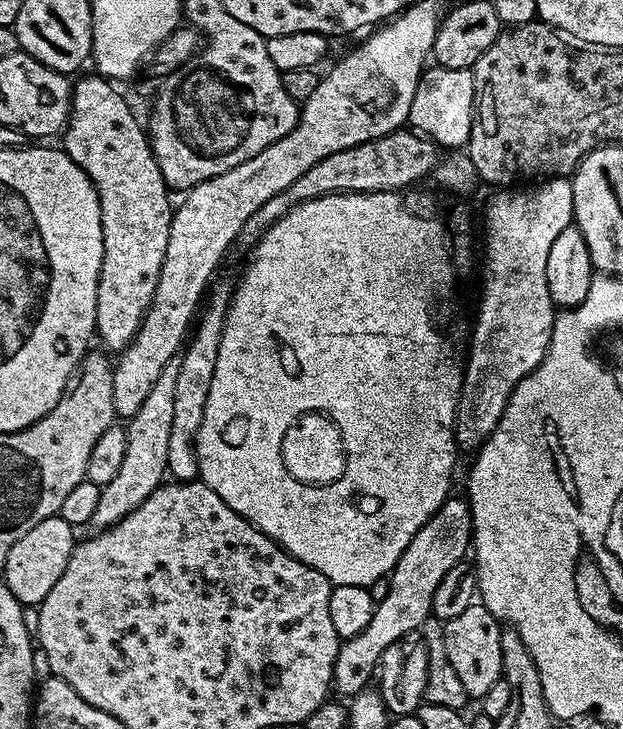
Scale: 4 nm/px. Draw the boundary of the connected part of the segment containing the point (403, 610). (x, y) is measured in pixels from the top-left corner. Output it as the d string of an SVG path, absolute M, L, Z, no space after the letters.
M449 495L444 505L424 523L422 530L414 534L402 558L398 558L390 573L389 593L377 603L370 626L366 626L362 634L341 643L336 664L332 667L332 684L337 697L351 698L369 687L371 680L368 679L371 676L373 679L385 650L394 642L411 637L420 623L432 615L434 590L438 590L438 582L446 578L446 570L450 570L450 566L461 563L467 552L469 555L473 540L472 510L467 499L463 495Z

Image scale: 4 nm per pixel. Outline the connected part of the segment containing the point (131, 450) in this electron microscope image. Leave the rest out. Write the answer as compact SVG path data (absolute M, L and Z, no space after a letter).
M179 359L166 362L162 374L154 381L150 394L142 402L138 414L127 417L124 433L126 434L126 454L122 457L122 466L110 482L102 485L98 494L98 507L94 510L91 527L103 530L114 526L126 514L138 510L154 490L165 483L168 476L166 453L170 450L170 426L174 419L174 381L178 378Z

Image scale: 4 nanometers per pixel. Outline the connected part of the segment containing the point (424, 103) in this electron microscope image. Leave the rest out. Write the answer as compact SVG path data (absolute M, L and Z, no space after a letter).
M425 67L418 82L418 90L414 90L414 102L410 102L408 115L408 124L419 135L427 136L433 144L444 150L463 149L472 133L472 120L475 116L476 83L469 69Z

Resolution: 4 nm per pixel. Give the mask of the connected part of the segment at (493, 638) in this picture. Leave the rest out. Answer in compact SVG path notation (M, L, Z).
M479 602L466 606L466 610L458 614L458 618L444 621L446 654L470 698L484 696L486 690L494 686L494 682L502 679L501 631L500 621L496 620L494 614L490 614L490 610L486 610L486 606Z

